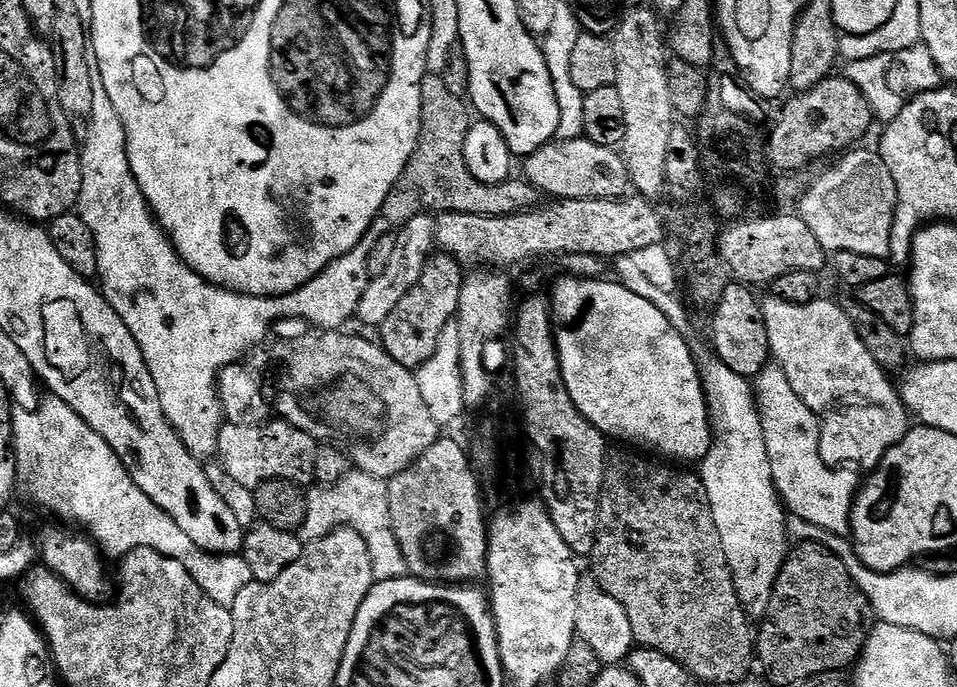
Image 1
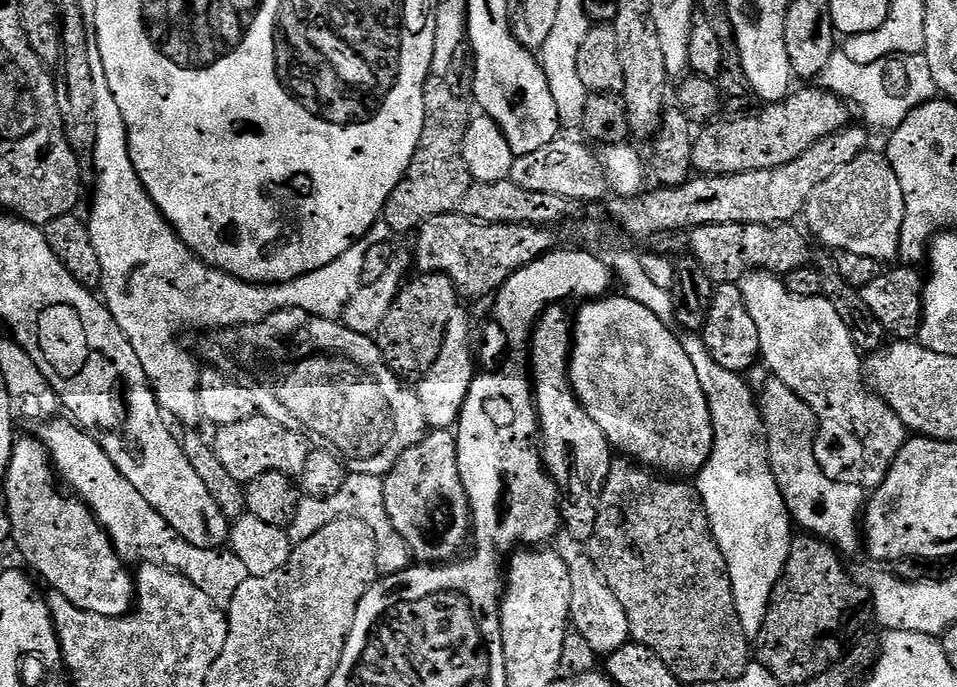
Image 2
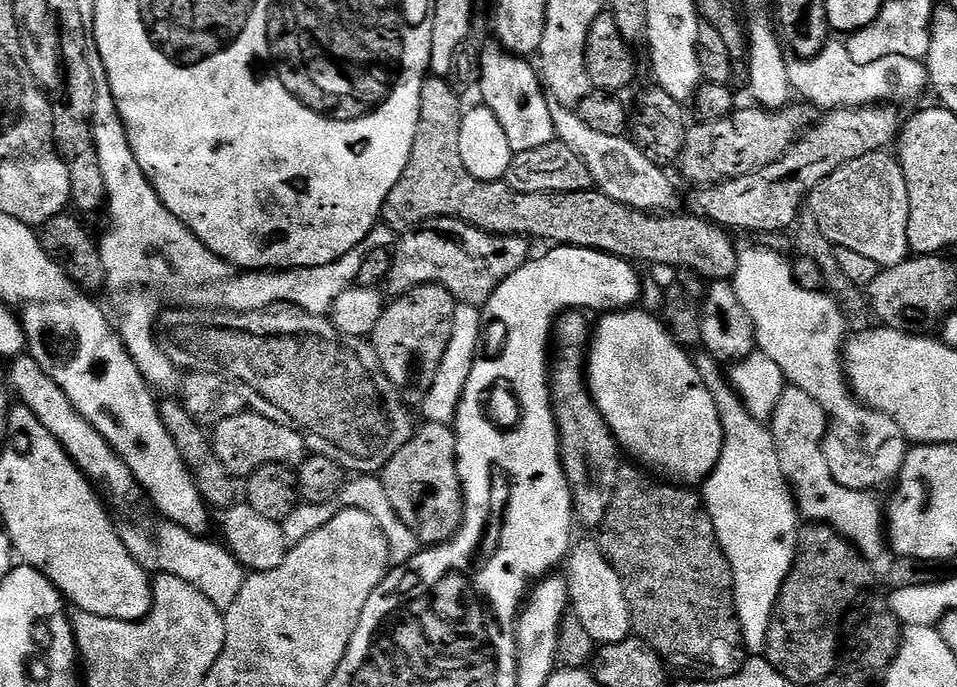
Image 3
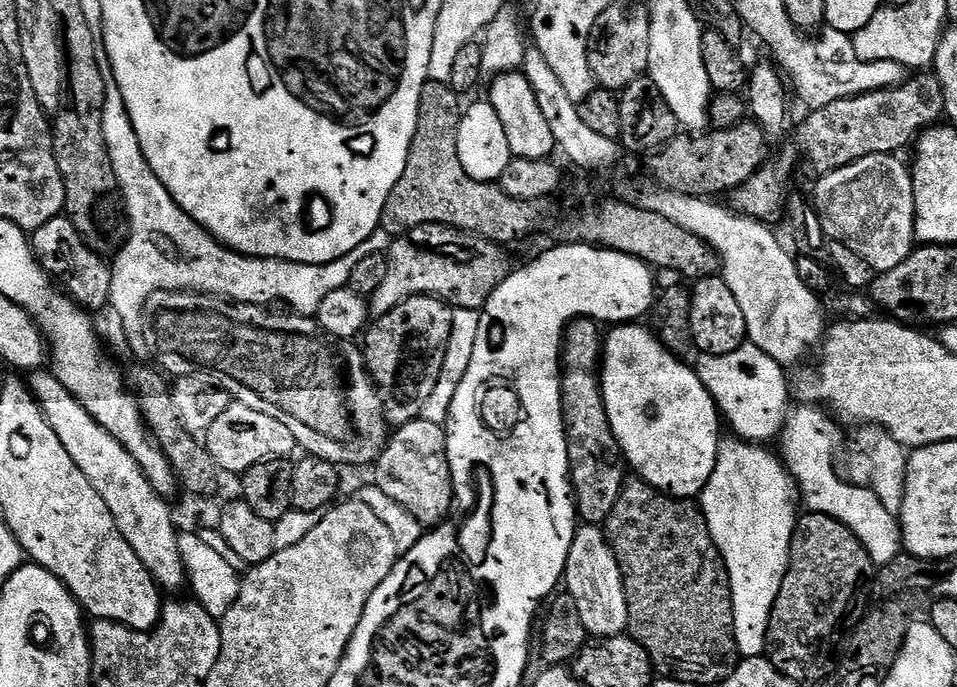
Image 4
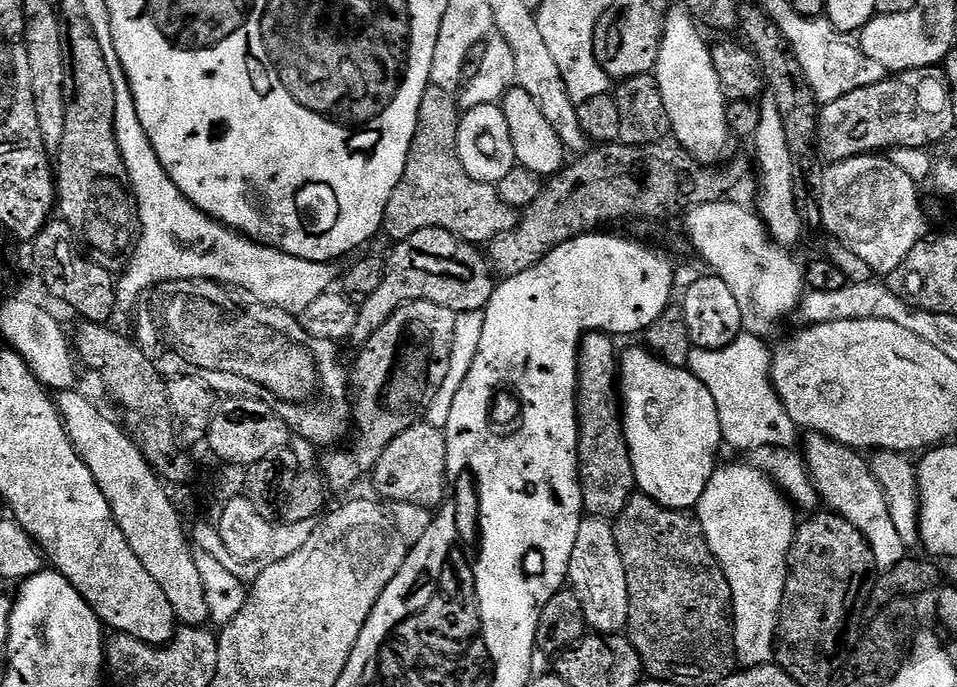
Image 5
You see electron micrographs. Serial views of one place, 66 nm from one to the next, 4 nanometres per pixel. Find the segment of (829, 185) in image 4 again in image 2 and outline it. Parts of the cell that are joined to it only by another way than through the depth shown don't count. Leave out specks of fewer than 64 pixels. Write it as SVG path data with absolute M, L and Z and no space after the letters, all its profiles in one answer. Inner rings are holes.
M875 150L863 152L850 166L842 166L838 174L826 178L826 182L810 194L802 216L808 219L807 231L831 250L851 250L881 262L895 261L900 251L898 238L904 217L898 174L894 174L887 155L880 153L879 156Z

